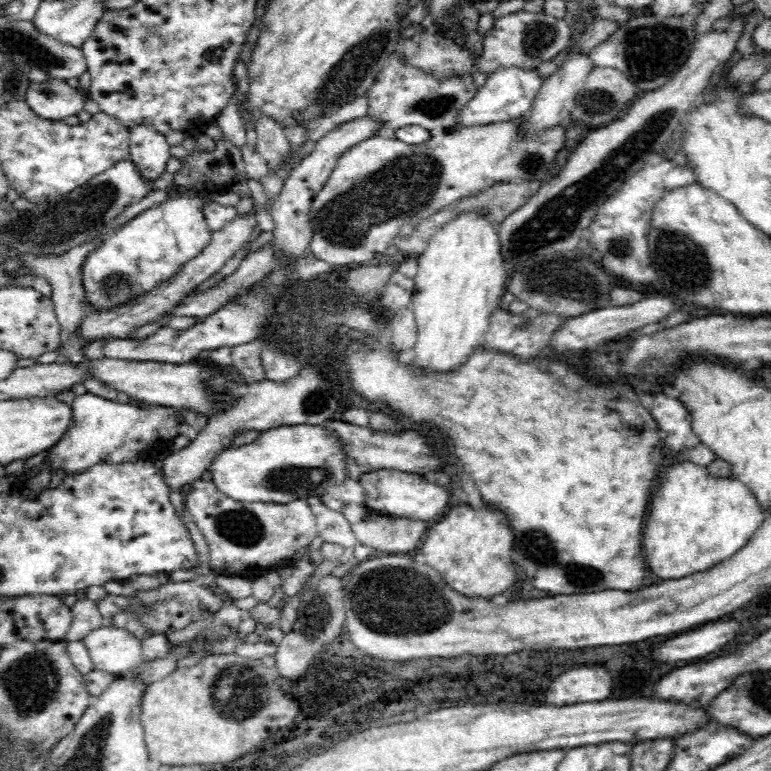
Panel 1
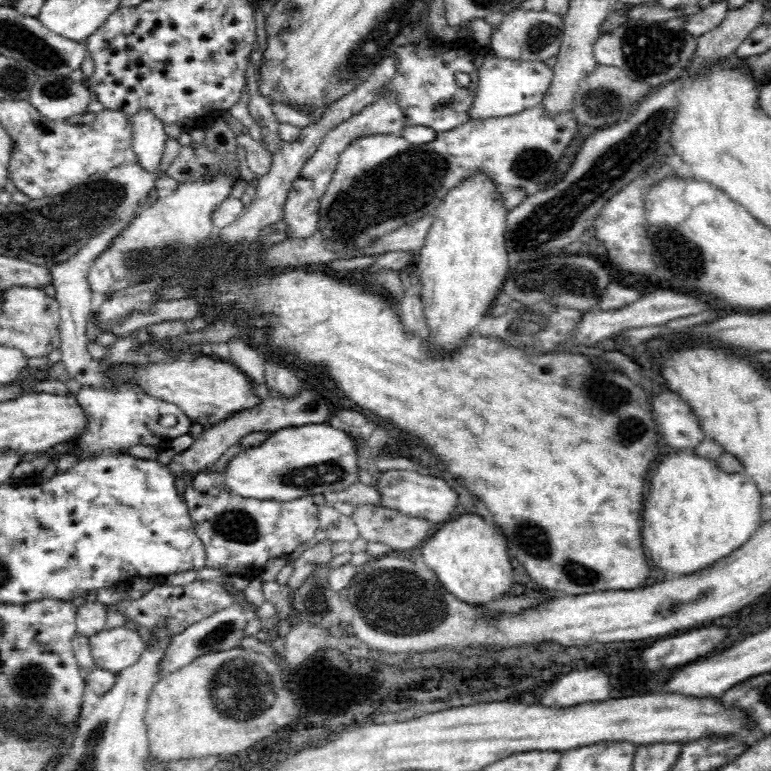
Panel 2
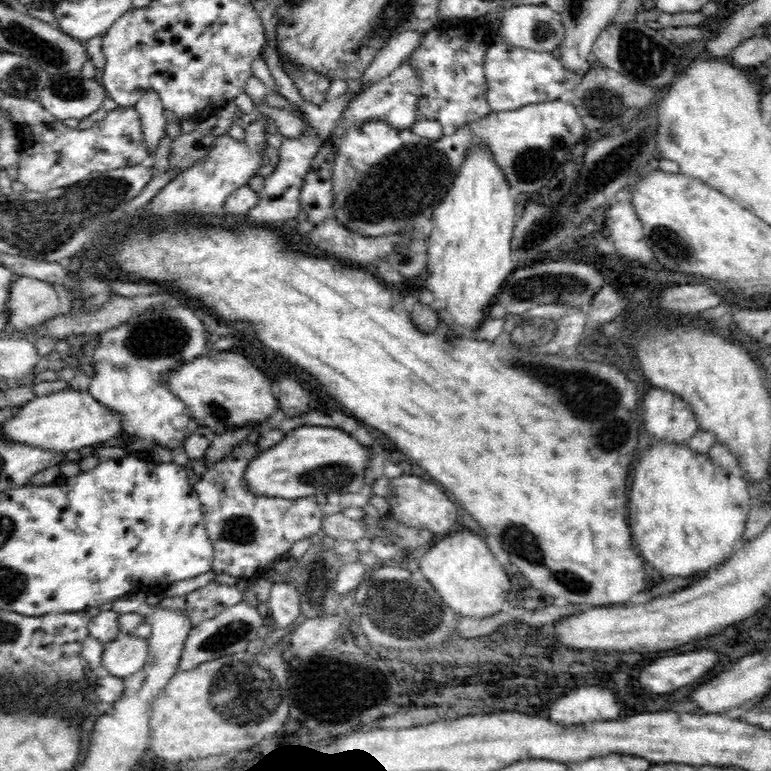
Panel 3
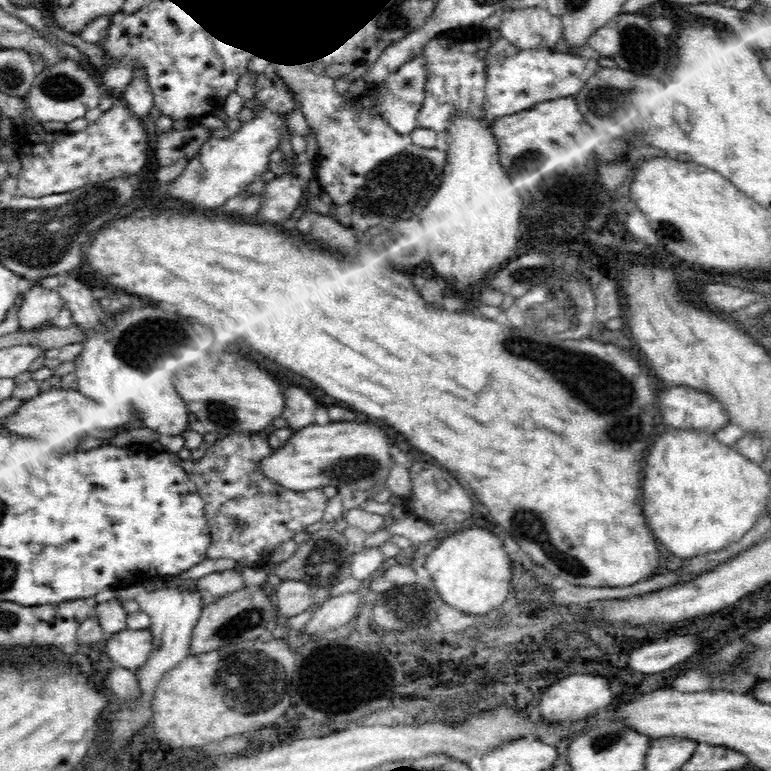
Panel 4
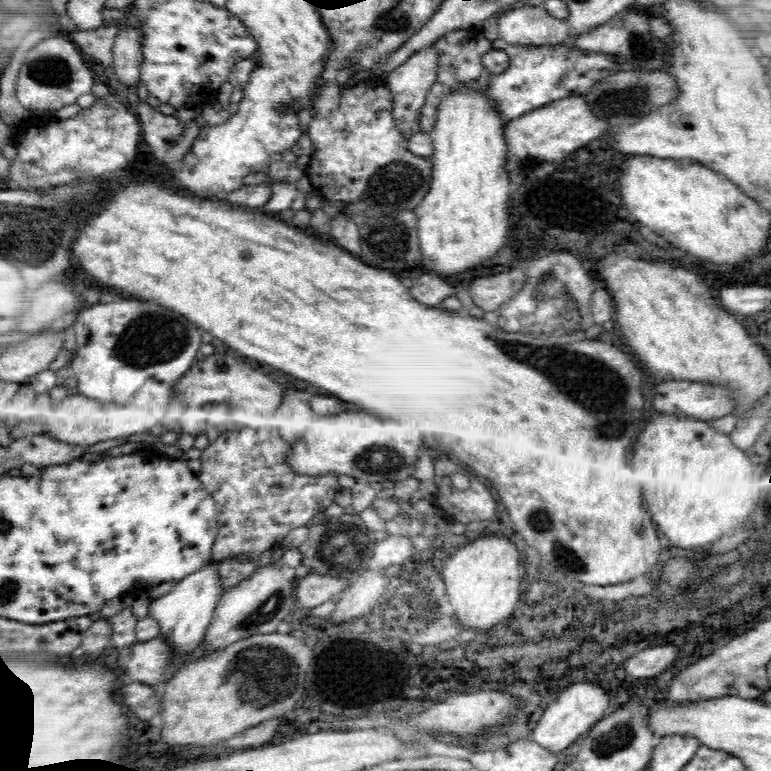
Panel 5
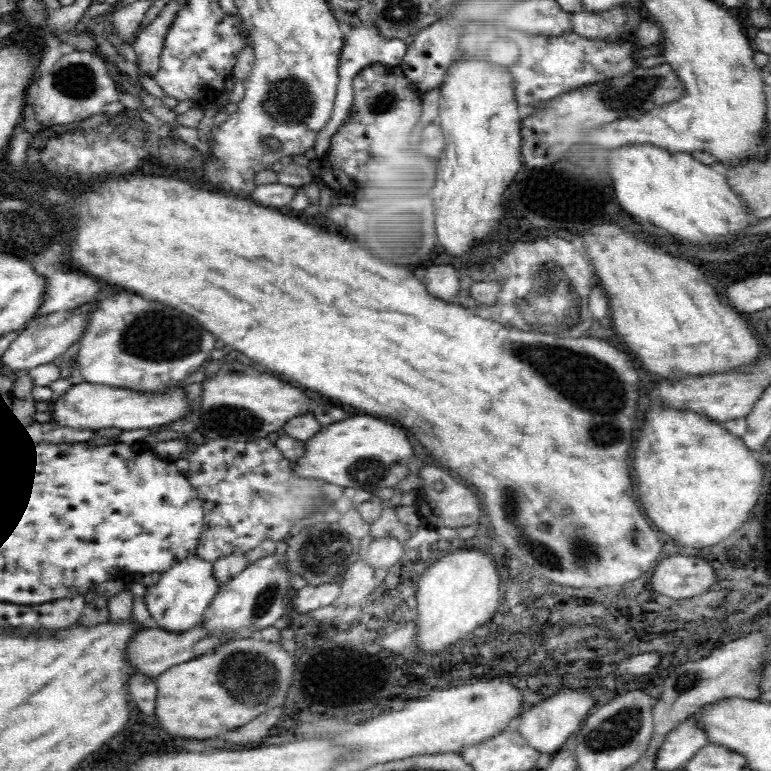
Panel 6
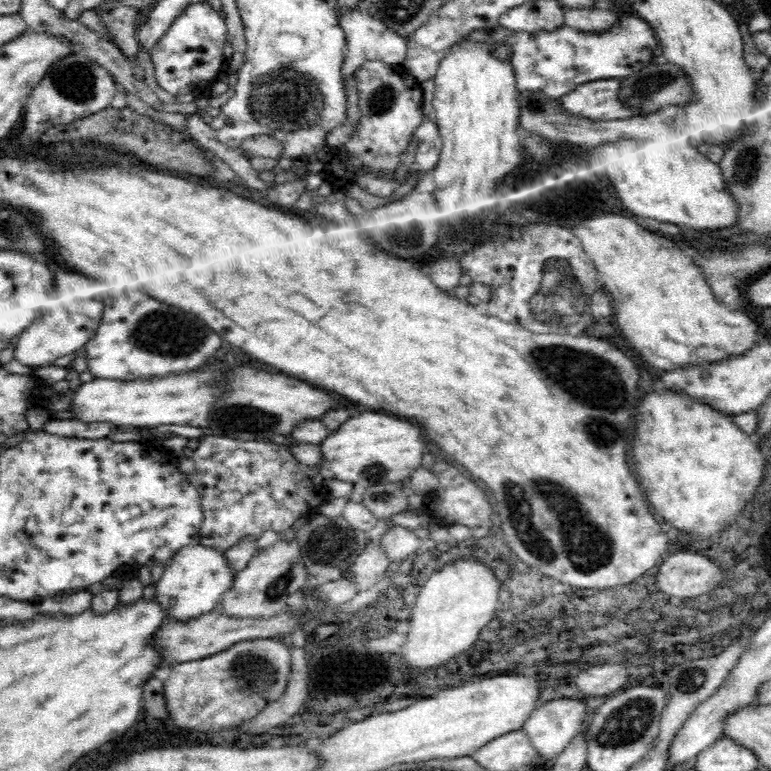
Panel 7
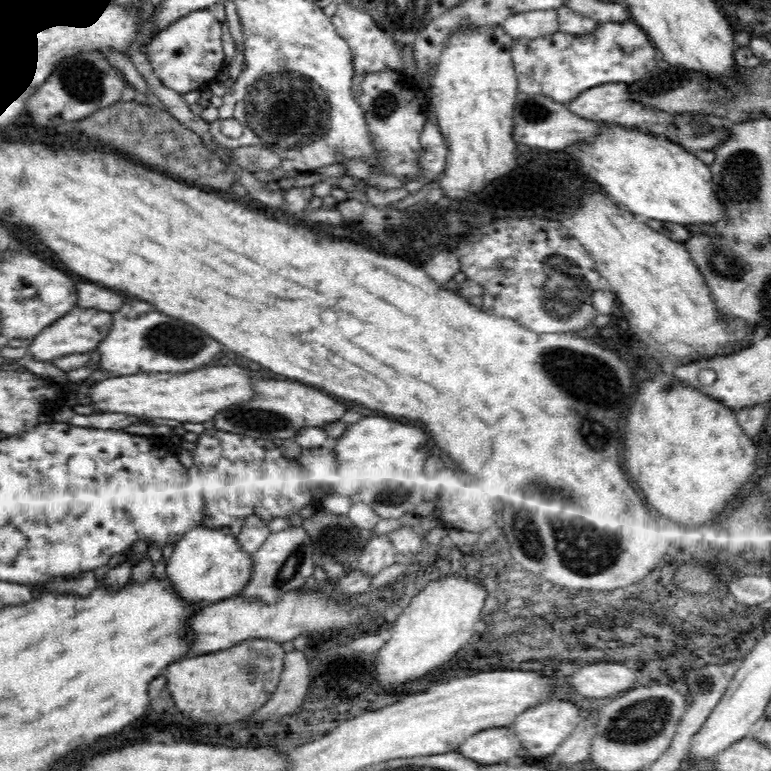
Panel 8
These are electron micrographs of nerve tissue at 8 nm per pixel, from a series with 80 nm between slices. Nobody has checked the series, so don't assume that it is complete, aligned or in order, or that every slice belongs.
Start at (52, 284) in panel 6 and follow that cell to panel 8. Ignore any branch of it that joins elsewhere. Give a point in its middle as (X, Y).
(89, 297)

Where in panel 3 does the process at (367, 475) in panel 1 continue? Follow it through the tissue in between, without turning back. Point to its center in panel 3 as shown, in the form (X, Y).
(416, 503)

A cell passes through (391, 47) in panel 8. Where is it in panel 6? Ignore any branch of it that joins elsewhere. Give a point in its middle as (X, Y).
(365, 46)

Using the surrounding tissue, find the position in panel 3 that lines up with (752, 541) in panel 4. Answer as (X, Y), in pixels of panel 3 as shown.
(739, 551)

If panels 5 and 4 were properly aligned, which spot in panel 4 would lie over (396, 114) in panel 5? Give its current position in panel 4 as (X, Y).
(399, 109)

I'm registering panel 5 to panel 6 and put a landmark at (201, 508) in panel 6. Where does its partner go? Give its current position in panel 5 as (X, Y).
(213, 505)

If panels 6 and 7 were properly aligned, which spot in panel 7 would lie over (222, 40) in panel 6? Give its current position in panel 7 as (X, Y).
(218, 41)

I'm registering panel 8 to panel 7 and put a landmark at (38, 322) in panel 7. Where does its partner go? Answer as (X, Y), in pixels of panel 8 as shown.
(45, 331)

